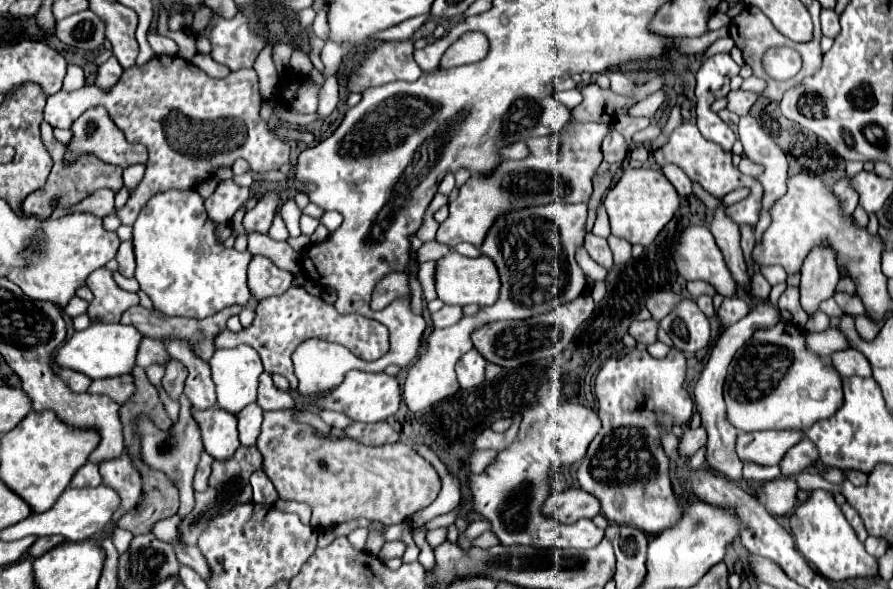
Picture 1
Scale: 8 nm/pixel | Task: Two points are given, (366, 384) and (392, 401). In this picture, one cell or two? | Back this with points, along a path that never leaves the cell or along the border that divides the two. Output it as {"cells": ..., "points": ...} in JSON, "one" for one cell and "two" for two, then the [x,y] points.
{"cells":"one","points":[[382,391]]}

